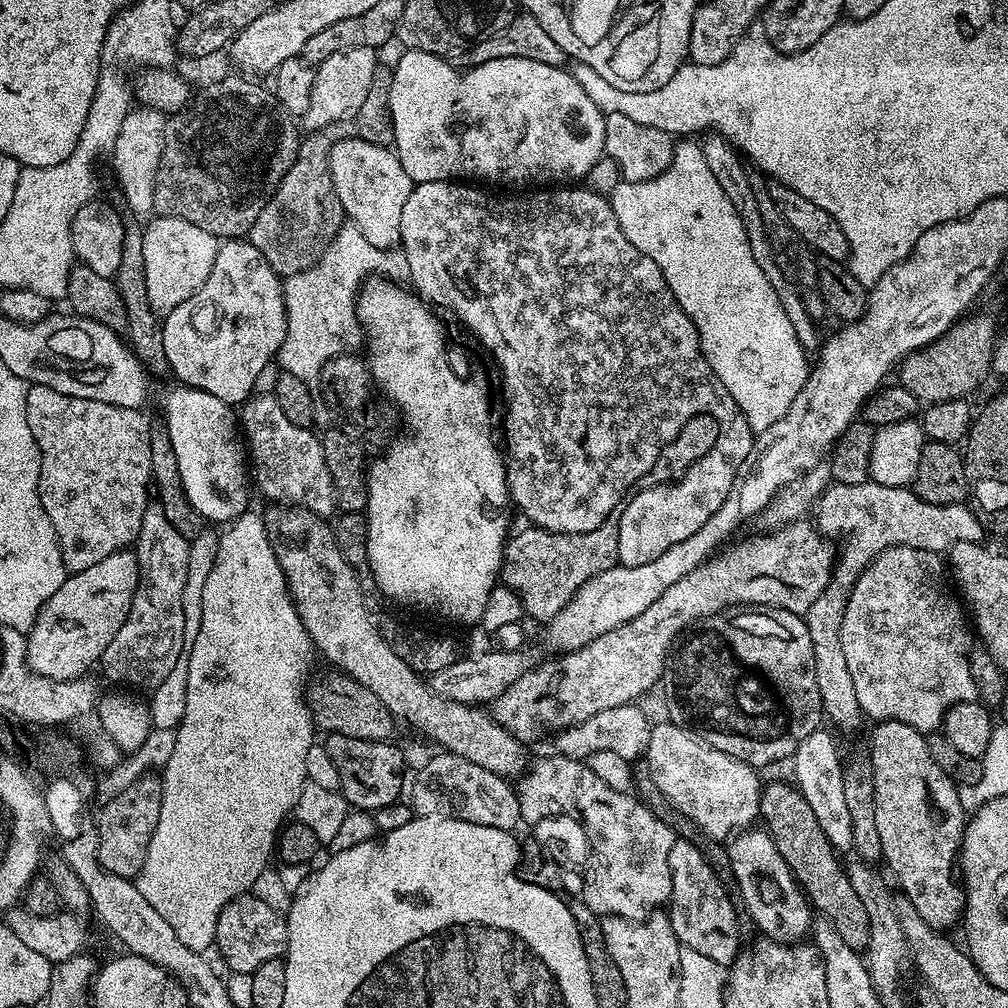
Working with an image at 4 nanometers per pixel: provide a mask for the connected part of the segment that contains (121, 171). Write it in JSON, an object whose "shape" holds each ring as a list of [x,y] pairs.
{"shape":[[[143,106],[133,107],[118,130],[118,138],[110,153],[112,168],[116,171],[116,180],[120,183],[120,192],[128,203],[128,208],[136,216],[148,218],[153,215],[154,178],[158,174],[158,162],[162,158],[162,142],[166,130],[165,113]]]}

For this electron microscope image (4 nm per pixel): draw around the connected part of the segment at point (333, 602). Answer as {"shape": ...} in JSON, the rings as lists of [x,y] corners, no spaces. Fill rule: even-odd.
{"shape":[[[276,506],[272,513],[267,513],[268,531],[277,547],[278,558],[284,577],[288,583],[288,592],[296,604],[298,614],[310,634],[312,643],[321,657],[325,656],[332,664],[337,664],[339,671],[351,676],[366,690],[374,690],[378,698],[388,707],[393,716],[401,721],[413,724],[424,736],[429,736],[446,752],[466,758],[466,762],[474,762],[474,766],[482,766],[482,770],[490,770],[505,778],[519,778],[524,775],[530,756],[524,753],[525,741],[510,734],[483,707],[454,702],[450,698],[442,698],[442,694],[434,694],[427,679],[411,668],[402,658],[398,658],[396,649],[382,633],[376,629],[372,616],[368,613],[368,604],[364,601],[364,588],[347,560],[345,549],[338,546],[333,525],[327,519],[314,514],[305,508],[295,506]]]}

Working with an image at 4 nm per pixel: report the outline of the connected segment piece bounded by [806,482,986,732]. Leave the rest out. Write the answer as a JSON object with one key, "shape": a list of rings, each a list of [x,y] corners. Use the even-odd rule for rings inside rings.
{"shape":[[[832,482],[821,493],[814,508],[814,524],[822,535],[838,541],[838,555],[832,565],[832,576],[826,590],[816,599],[814,606],[810,606],[806,619],[810,642],[814,646],[814,678],[818,682],[823,715],[827,723],[829,720],[833,724],[833,729],[841,728],[848,732],[851,728],[858,727],[860,720],[862,721],[858,693],[854,690],[854,678],[850,678],[850,670],[846,667],[846,653],[842,651],[840,633],[842,618],[846,614],[846,602],[858,578],[872,565],[873,558],[880,556],[888,548],[917,548],[944,554],[958,542],[981,543],[985,539],[985,525],[981,517],[968,507],[967,503],[931,504],[918,498],[911,487],[895,488],[873,482]]]}

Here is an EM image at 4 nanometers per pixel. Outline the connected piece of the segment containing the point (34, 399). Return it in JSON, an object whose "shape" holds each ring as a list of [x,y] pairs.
{"shape":[[[33,384],[28,389],[26,422],[30,422],[30,434],[34,434],[40,451],[40,501],[52,520],[64,567],[69,573],[81,572],[102,562],[102,558],[110,558],[110,554],[125,551],[140,537],[142,514],[146,514],[150,503],[148,492],[150,496],[154,484],[150,462],[153,425],[148,424],[144,414],[139,408],[110,406],[92,398],[58,394],[58,390],[41,384]]]}

